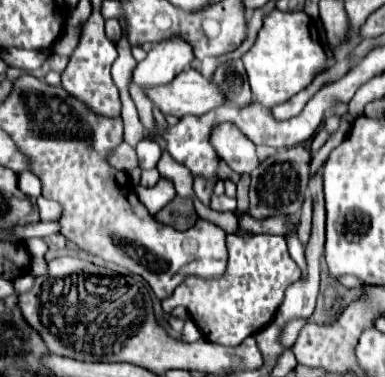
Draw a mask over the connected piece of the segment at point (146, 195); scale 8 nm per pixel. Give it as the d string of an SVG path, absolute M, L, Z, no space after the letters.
M160 179L160 181L158 181L154 187L150 187L150 189L146 189L146 187L143 187L139 182L135 187L135 193L152 215L156 215L156 211L160 211L160 207L166 207L166 203L176 197L174 185L172 185L172 181L168 181L168 179Z

